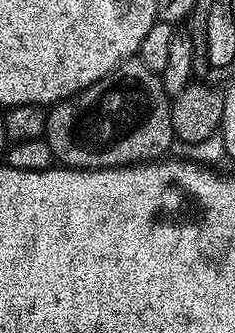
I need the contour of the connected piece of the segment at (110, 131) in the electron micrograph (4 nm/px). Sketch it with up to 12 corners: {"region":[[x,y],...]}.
{"region":[[140,60],[54,103],[67,168],[162,159],[176,141],[163,79]]}

